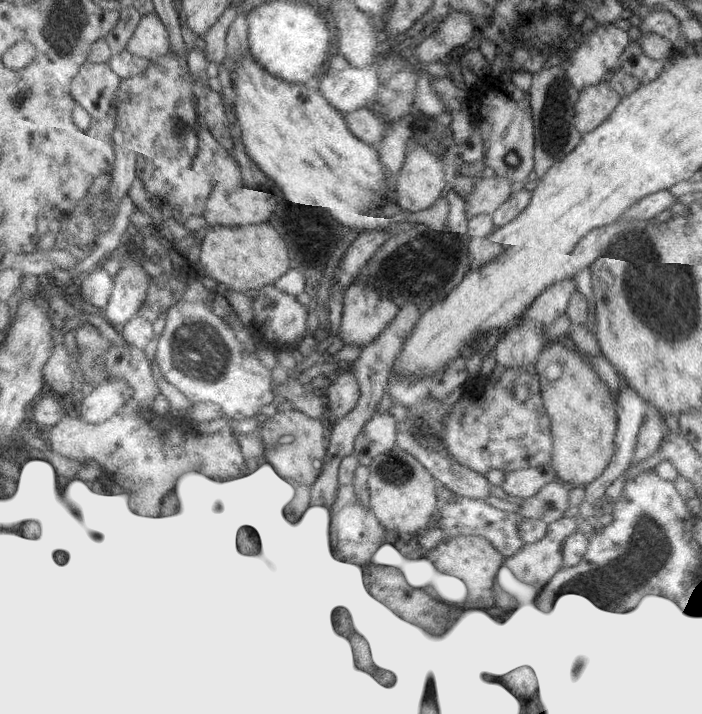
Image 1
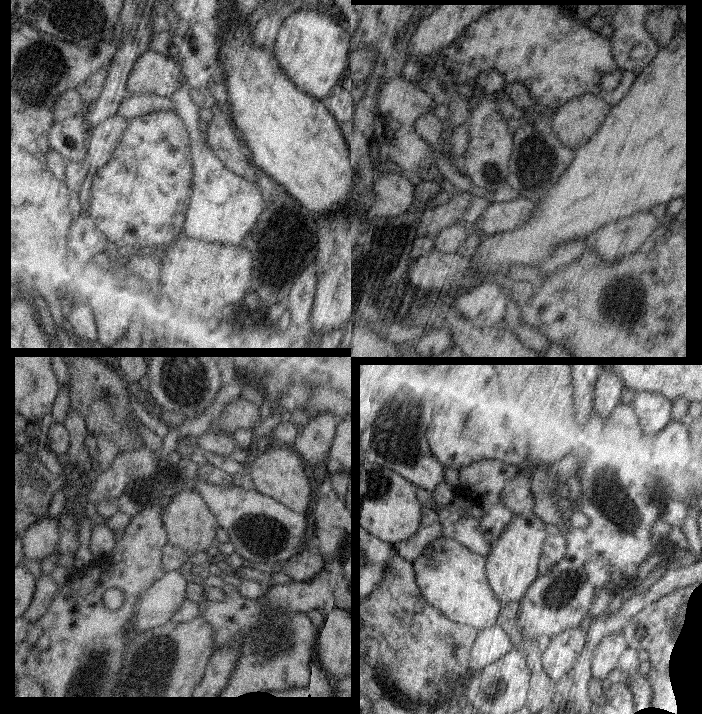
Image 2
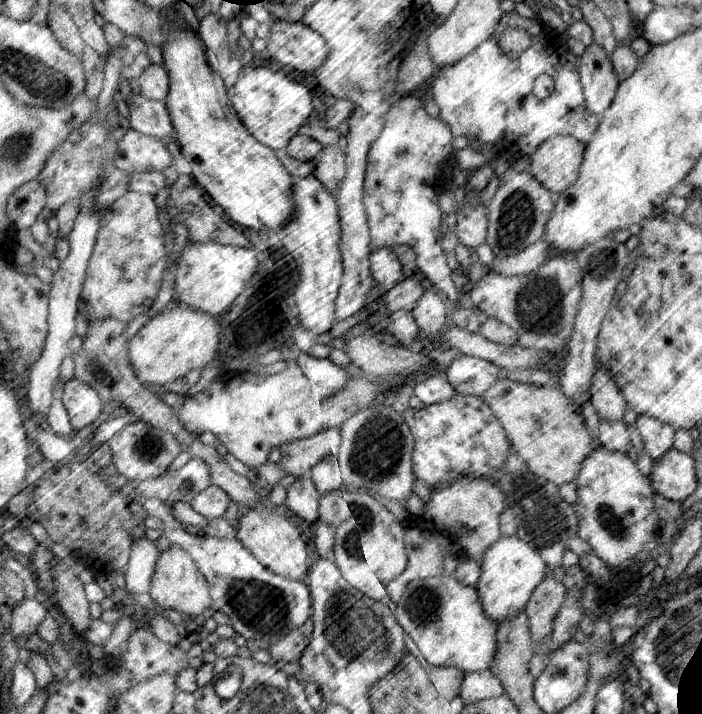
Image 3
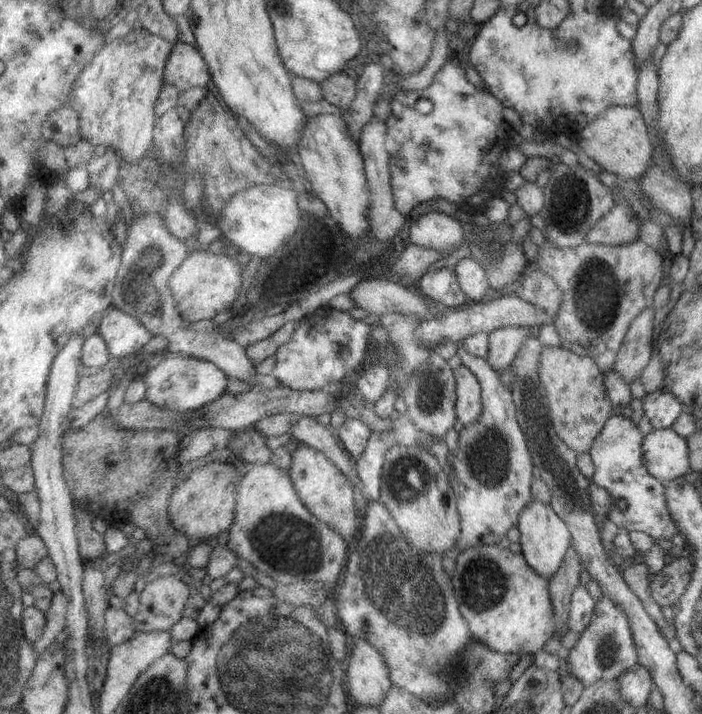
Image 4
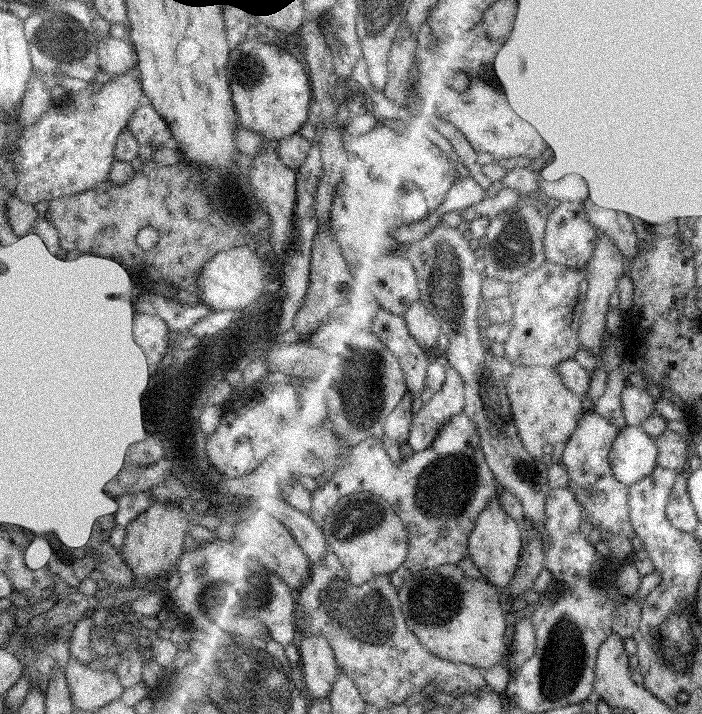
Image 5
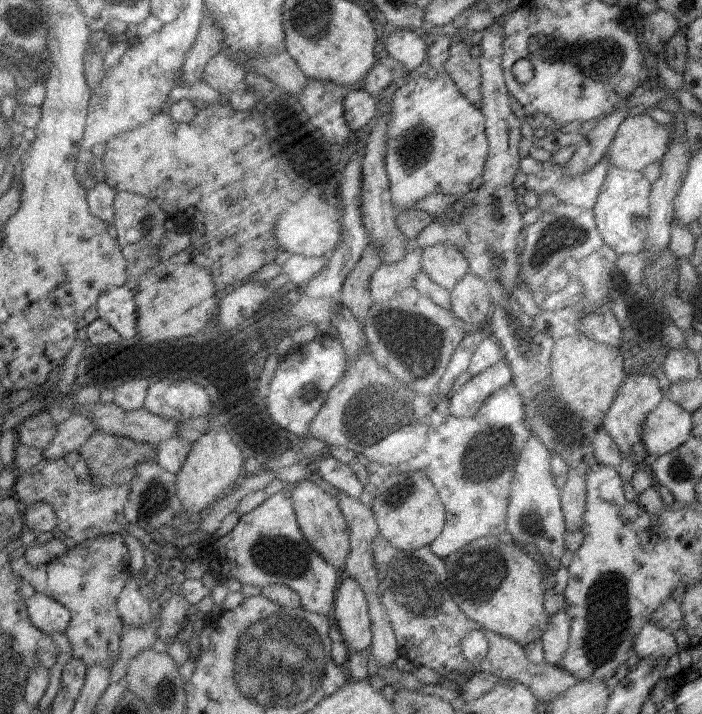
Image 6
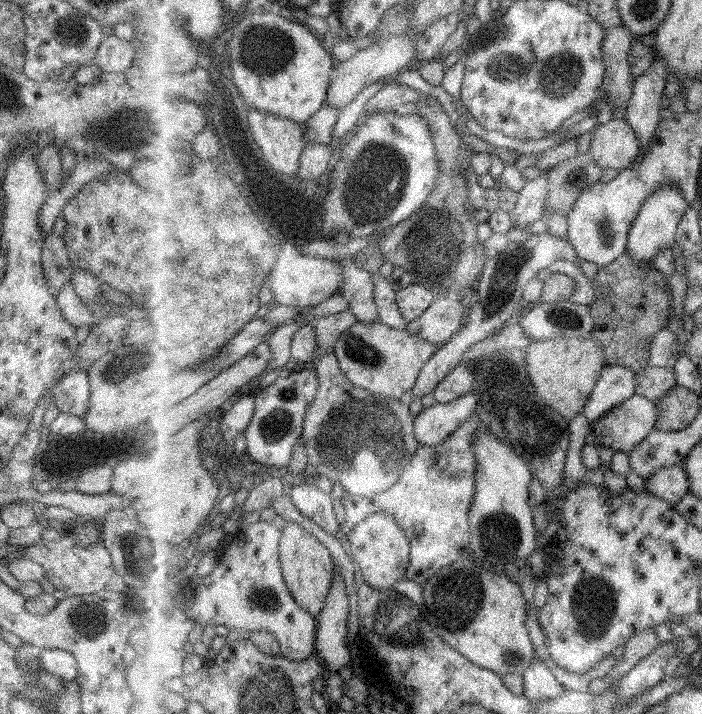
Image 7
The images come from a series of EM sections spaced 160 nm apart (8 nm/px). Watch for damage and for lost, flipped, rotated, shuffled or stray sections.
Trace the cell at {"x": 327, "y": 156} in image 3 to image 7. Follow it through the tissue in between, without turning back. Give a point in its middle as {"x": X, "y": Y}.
{"x": 367, "y": 440}

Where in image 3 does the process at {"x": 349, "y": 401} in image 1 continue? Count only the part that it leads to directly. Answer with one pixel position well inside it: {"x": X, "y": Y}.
{"x": 304, "y": 500}

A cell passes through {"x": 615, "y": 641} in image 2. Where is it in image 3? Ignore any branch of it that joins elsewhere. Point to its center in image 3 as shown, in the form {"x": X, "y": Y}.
{"x": 612, "y": 701}

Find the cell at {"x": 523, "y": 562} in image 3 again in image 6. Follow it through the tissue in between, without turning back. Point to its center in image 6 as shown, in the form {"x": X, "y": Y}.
{"x": 536, "y": 516}

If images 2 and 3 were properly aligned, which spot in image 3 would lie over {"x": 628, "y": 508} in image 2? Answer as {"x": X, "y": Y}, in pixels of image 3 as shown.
{"x": 626, "y": 538}

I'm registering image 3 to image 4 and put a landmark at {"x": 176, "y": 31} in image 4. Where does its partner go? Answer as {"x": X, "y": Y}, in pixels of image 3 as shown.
{"x": 145, "y": 116}

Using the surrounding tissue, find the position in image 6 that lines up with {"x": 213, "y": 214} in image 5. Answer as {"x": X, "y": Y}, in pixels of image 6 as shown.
{"x": 270, "y": 164}

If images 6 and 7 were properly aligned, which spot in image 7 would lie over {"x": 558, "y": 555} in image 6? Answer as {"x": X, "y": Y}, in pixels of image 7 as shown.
{"x": 533, "y": 577}

